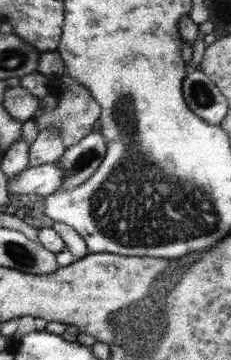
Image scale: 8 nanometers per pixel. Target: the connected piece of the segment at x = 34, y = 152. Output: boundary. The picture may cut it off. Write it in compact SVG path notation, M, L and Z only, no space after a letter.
M55 126L40 130L29 146L29 166L56 163L66 149L60 131Z

